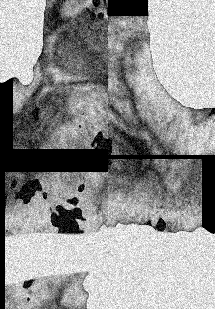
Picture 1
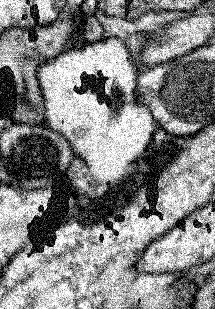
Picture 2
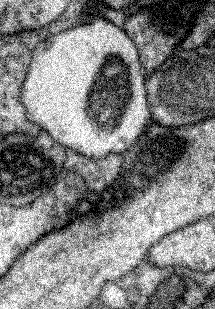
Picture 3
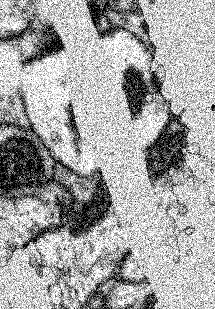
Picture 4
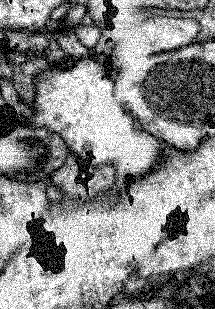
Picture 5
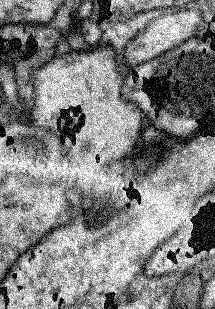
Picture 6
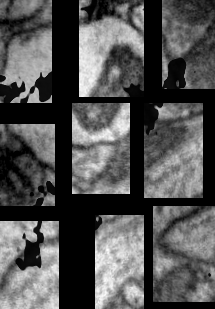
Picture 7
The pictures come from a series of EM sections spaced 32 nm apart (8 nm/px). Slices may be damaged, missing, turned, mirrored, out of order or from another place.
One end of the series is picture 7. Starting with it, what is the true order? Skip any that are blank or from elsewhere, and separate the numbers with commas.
7, 3, 1, 4, 2, 6, 5

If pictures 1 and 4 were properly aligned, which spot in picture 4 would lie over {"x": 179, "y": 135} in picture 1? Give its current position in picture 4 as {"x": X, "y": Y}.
{"x": 65, "y": 153}

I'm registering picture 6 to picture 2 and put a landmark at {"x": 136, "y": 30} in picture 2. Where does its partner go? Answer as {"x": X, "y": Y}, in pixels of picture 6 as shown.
{"x": 128, "y": 32}

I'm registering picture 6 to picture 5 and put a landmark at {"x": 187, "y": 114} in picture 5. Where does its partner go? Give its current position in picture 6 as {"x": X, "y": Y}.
{"x": 191, "y": 105}

